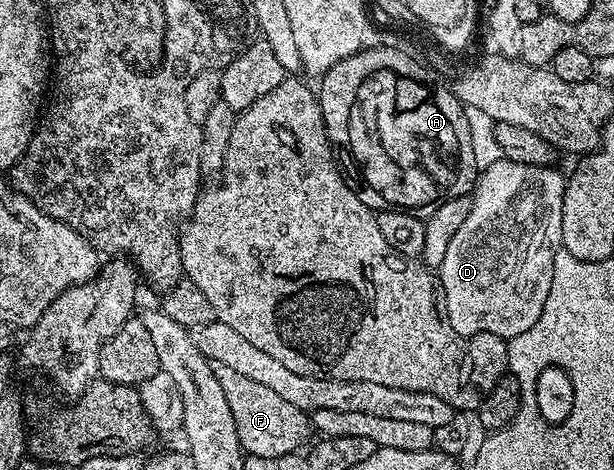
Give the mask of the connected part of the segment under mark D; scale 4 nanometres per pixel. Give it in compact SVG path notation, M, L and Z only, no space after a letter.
M503 159L479 174L471 194L470 215L466 215L466 223L458 227L454 239L450 239L446 259L442 259L438 270L448 322L460 337L489 333L511 339L522 335L522 331L530 331L530 327L538 323L542 307L546 307L546 295L550 295L550 279L554 279L554 255L562 247L562 199L566 177L558 170L551 165L534 167Z

